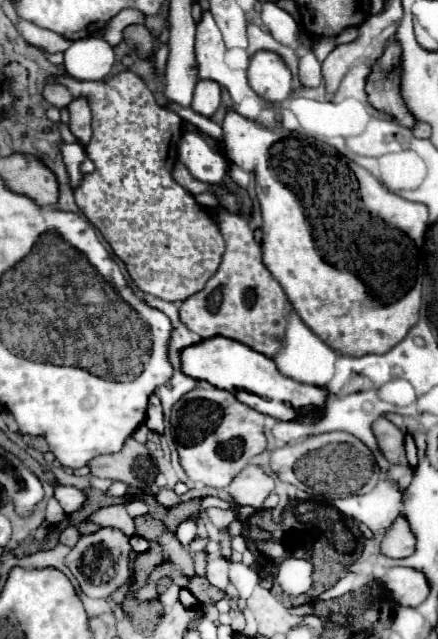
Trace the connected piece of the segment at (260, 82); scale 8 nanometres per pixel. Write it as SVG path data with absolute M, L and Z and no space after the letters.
M257 51L251 57L247 79L251 89L271 103L285 101L293 91L291 69L273 51Z

